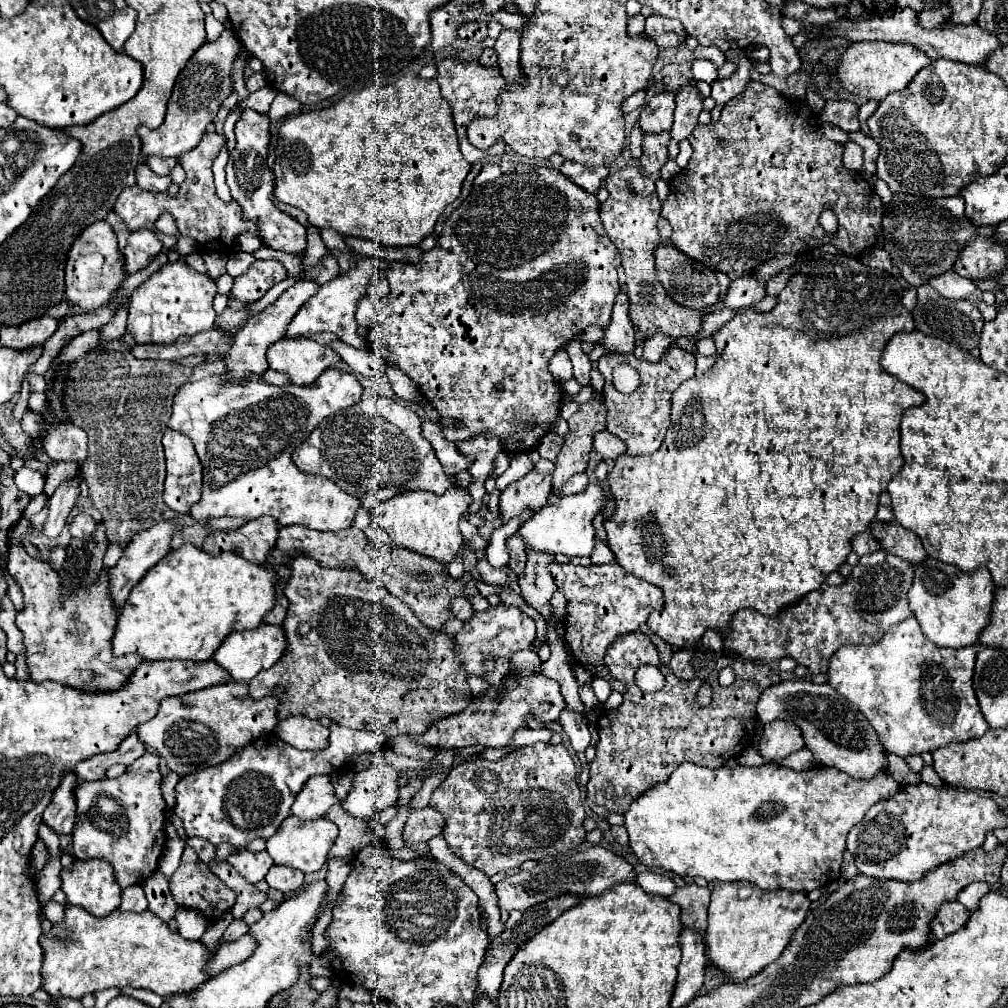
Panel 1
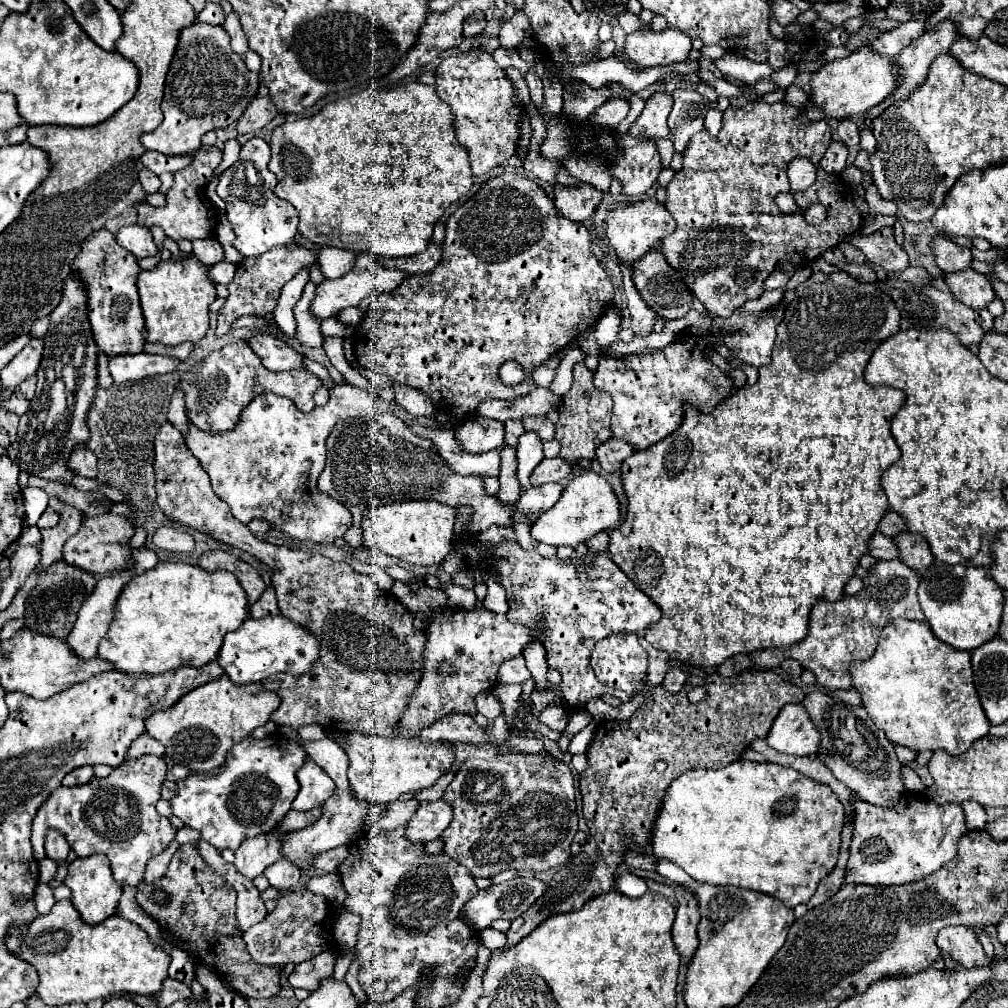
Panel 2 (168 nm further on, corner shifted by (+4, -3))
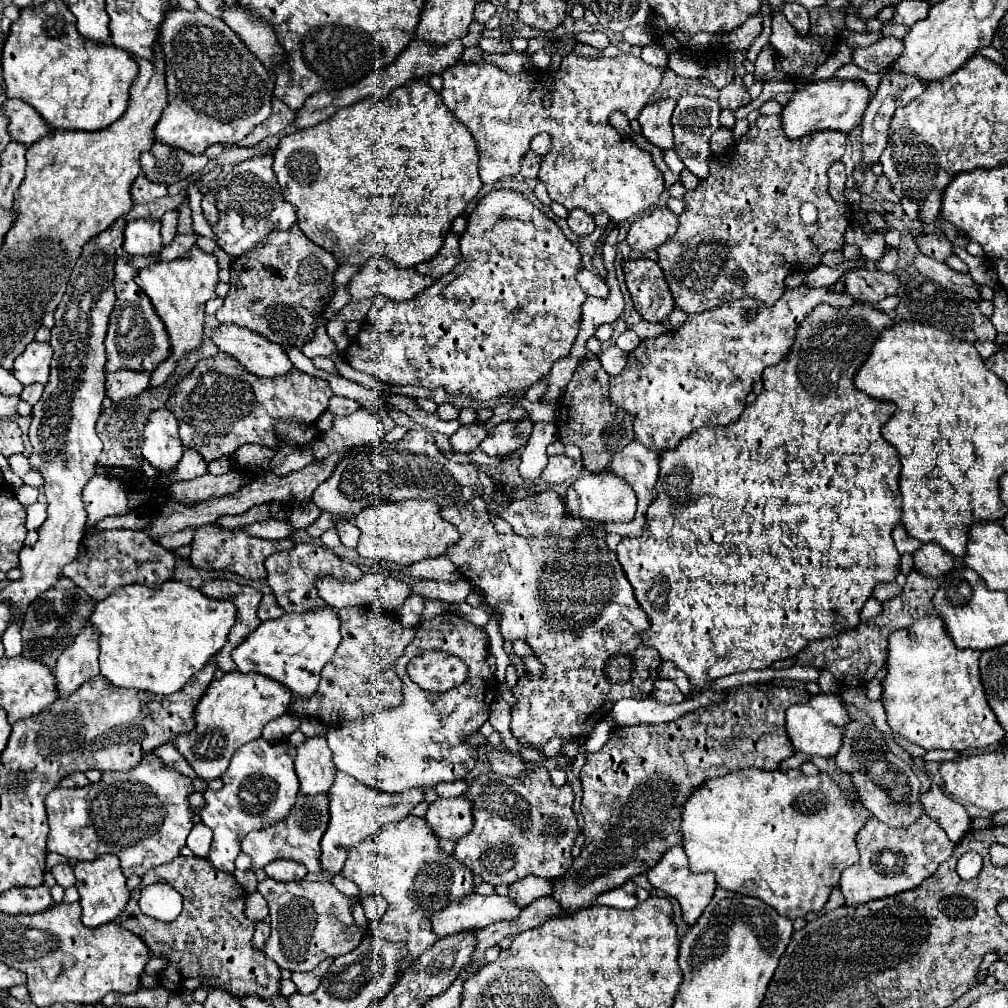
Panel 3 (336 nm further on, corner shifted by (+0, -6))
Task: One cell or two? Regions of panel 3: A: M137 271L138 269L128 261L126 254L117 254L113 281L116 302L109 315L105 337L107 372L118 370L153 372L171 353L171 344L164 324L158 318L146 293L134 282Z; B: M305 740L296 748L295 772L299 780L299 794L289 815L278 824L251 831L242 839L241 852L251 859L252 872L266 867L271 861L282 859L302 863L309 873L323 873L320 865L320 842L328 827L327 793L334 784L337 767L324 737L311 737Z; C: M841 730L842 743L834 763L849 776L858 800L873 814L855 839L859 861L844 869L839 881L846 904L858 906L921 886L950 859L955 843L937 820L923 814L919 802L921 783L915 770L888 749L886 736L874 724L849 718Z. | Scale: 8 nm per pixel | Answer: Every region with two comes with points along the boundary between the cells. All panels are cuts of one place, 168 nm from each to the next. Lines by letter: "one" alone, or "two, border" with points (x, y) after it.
A: one
B: two, border (299, 794), (313, 795), (326, 794)
C: two, border (922, 813), (914, 822), (900, 827), (891, 826), (879, 818), (873, 817)

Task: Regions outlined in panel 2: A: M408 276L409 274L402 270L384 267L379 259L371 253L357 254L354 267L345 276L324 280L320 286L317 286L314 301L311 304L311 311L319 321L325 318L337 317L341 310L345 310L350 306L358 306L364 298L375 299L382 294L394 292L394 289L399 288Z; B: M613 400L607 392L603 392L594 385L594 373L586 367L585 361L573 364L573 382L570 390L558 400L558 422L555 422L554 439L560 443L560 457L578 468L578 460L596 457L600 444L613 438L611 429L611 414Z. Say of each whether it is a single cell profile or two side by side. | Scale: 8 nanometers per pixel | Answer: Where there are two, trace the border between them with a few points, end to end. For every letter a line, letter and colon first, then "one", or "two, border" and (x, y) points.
A: one
B: one

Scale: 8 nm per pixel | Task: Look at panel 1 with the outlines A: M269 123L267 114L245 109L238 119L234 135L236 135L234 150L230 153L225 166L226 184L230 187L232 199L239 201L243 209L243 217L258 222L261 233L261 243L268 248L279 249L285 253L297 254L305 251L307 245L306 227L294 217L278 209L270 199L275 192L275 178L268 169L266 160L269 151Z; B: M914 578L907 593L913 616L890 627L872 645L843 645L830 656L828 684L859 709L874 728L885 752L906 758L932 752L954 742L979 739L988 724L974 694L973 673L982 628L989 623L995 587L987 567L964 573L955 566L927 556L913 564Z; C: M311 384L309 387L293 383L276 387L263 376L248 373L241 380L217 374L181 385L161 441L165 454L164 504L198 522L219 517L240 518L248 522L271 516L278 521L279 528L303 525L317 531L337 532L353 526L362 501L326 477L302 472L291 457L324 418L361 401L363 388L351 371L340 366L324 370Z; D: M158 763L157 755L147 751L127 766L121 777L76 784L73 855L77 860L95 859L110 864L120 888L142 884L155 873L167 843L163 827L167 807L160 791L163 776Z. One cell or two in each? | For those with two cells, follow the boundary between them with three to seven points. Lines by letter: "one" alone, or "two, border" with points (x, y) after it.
A: one
B: two, border (913, 615), (921, 631), (939, 646), (957, 648), (967, 644), (975, 645)
C: two, border (167, 428), (185, 434), (190, 439), (202, 468), (201, 493), (187, 513)
D: one

